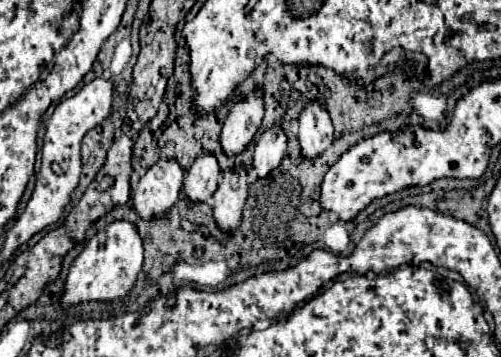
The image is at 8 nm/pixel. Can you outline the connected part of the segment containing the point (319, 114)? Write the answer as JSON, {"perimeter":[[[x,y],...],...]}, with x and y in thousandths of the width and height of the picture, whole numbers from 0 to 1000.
{"perimeter":[[[619,286],[603,308],[595,398],[603,437],[619,448],[635,443],[667,398],[663,336],[639,286]]]}

